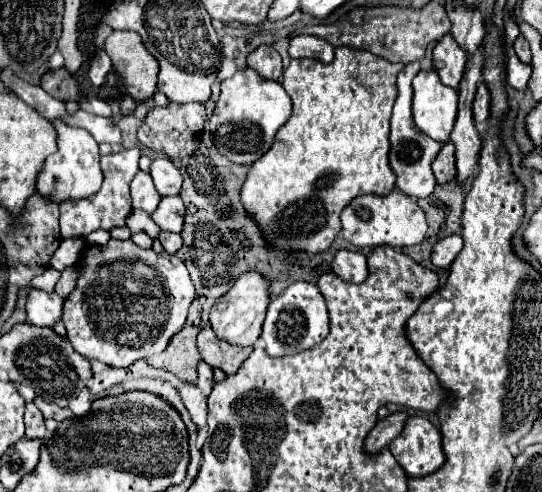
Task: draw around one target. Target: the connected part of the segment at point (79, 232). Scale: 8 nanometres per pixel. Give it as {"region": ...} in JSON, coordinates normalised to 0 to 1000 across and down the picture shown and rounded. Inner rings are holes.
{"region":[[[223,305],[212,313],[186,317],[186,346],[190,346],[190,374],[179,394],[149,407],[120,407],[113,411],[113,484],[161,484],[175,467],[205,467],[212,459],[231,459],[234,439],[242,435],[242,398],[238,374],[256,350],[256,317],[260,305]]]}

